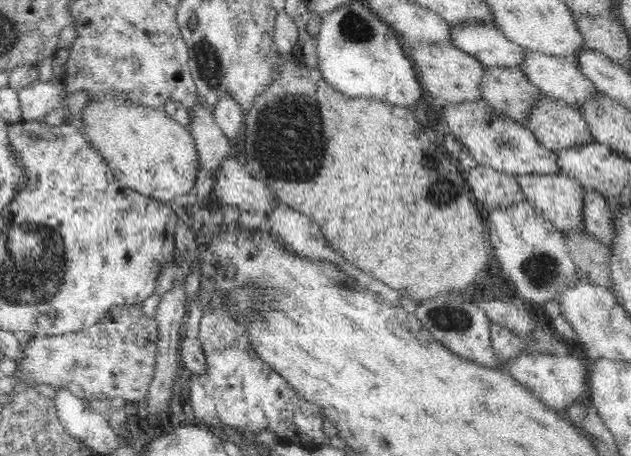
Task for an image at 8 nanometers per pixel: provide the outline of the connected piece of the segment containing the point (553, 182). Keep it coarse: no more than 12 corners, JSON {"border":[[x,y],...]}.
{"border":[[561,173],[514,175],[562,232],[585,231],[583,186]]}

